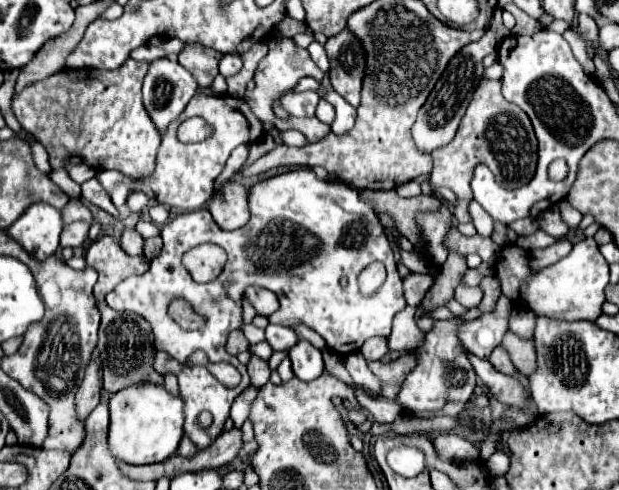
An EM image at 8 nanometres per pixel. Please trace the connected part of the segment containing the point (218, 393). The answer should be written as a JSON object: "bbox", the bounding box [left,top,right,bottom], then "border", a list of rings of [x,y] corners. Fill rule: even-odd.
{"bbox":[106,169,406,449],"border":[[[296,169],[250,187],[250,213],[248,225],[236,231],[222,231],[208,211],[198,209],[178,215],[162,227],[164,245],[160,255],[150,261],[150,269],[140,277],[128,277],[106,295],[112,309],[142,315],[152,325],[154,347],[170,353],[184,365],[178,373],[180,395],[186,403],[184,433],[198,449],[206,449],[210,441],[216,441],[230,417],[234,397],[250,385],[246,365],[226,353],[228,333],[242,324],[241,299],[248,285],[267,288],[278,295],[280,306],[268,317],[270,323],[286,327],[304,323],[324,337],[326,345],[338,355],[358,351],[370,337],[388,337],[394,315],[406,307],[402,279],[384,225],[376,211],[358,197],[354,187],[318,179],[312,169]],[[202,243],[220,245],[228,253],[220,277],[204,285],[194,283],[182,265],[182,255]],[[374,261],[386,265],[388,277],[374,295],[364,295],[358,287],[358,275]],[[342,275],[348,277],[346,287],[340,285]],[[174,299],[190,303],[206,319],[206,325],[200,331],[182,331],[168,315],[168,305]],[[198,349],[208,355],[210,363],[232,363],[242,373],[240,385],[228,389],[204,365],[192,365],[188,359]],[[200,411],[210,411],[214,417],[208,429],[200,429],[196,423]]]}

